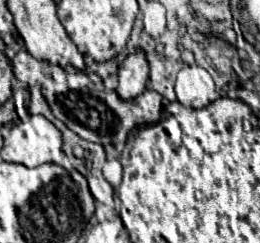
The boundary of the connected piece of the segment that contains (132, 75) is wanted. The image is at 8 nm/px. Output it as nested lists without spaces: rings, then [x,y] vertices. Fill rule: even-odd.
[[[144,51],[130,53],[118,69],[118,87],[116,93],[122,99],[134,99],[146,89],[150,75],[150,65]]]

